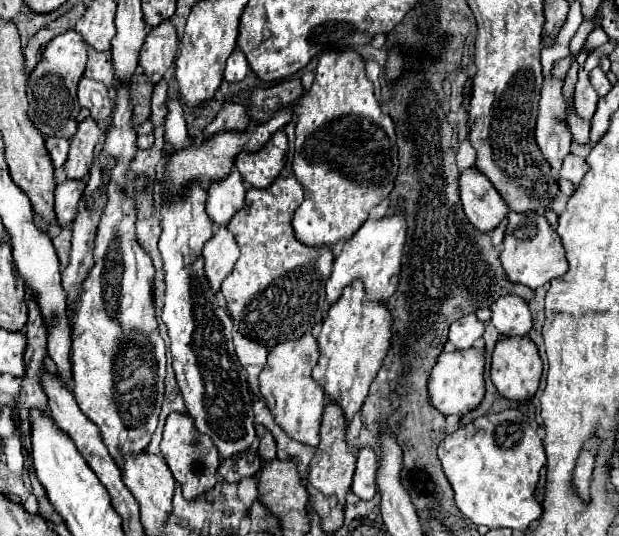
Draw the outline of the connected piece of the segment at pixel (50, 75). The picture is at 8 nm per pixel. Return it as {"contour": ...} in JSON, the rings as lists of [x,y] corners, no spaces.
{"contour":[[[67,31],[49,41],[49,45],[43,49],[41,61],[31,71],[27,81],[29,117],[33,125],[43,133],[43,137],[51,137],[45,141],[45,147],[55,167],[61,167],[65,163],[69,151],[67,139],[71,139],[77,131],[77,115],[81,111],[81,105],[77,103],[77,83],[83,77],[85,63],[87,63],[87,43],[81,39],[77,31]]]}

